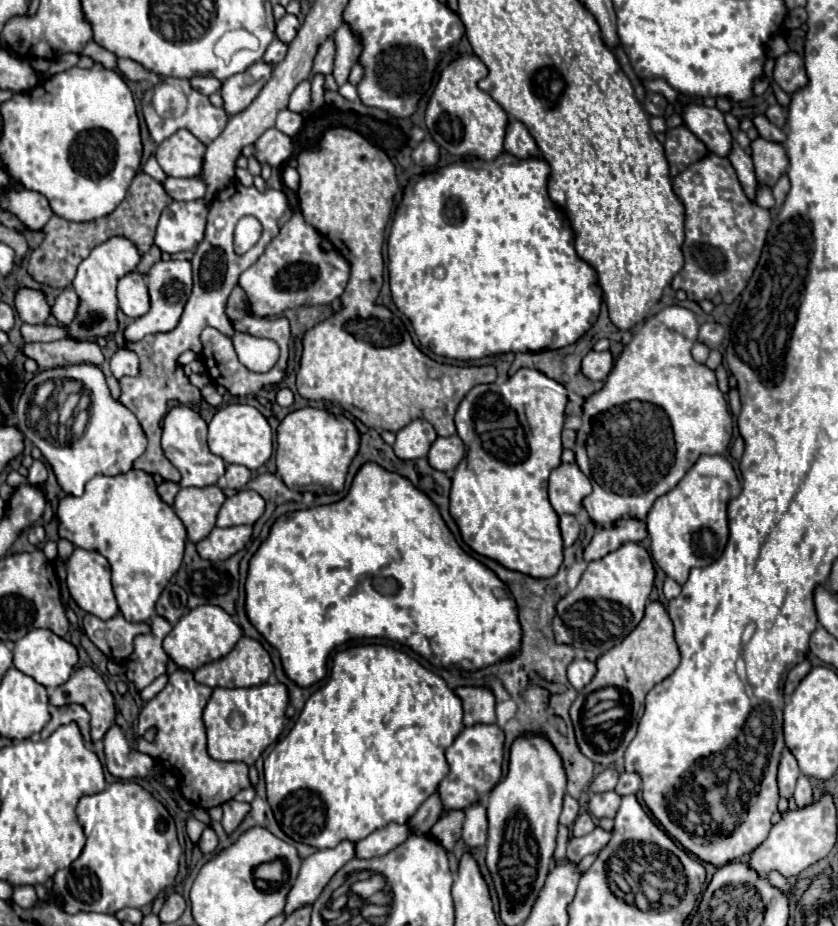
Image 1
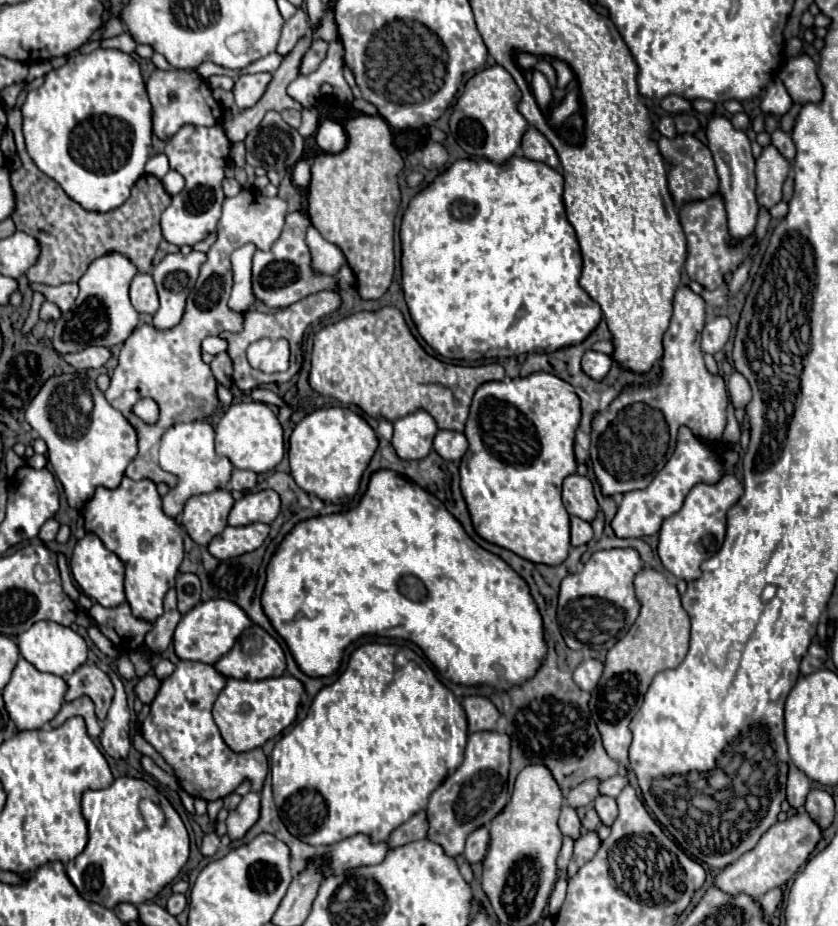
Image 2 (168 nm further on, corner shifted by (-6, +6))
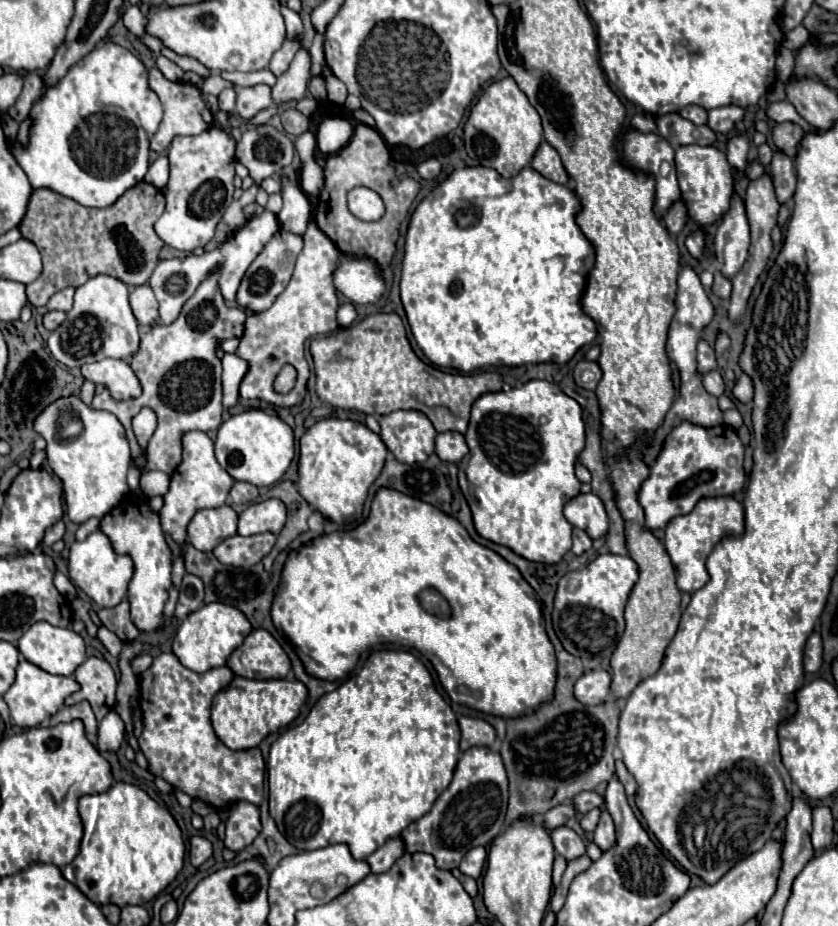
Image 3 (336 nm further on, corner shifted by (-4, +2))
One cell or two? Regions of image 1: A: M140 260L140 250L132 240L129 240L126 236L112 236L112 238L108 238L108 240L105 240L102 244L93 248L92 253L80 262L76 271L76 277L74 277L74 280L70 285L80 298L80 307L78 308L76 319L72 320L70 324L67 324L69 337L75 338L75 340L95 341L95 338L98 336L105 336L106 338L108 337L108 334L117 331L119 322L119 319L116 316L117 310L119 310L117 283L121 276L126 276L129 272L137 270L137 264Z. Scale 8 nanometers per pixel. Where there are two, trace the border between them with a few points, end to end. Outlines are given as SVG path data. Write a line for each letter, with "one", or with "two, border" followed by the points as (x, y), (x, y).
A: one

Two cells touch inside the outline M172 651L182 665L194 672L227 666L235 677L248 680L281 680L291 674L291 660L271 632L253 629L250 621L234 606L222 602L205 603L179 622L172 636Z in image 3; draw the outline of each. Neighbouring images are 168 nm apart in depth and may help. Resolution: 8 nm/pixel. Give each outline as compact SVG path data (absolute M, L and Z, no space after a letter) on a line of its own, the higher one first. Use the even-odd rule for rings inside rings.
M218 601L205 603L179 622L175 635L172 636L171 647L176 658L186 668L194 672L206 672L226 665L227 658L242 645L251 630L253 626L250 625L250 621L234 606Z
M253 629L241 646L230 654L226 665L235 677L248 680L281 680L291 674L291 660L271 632Z

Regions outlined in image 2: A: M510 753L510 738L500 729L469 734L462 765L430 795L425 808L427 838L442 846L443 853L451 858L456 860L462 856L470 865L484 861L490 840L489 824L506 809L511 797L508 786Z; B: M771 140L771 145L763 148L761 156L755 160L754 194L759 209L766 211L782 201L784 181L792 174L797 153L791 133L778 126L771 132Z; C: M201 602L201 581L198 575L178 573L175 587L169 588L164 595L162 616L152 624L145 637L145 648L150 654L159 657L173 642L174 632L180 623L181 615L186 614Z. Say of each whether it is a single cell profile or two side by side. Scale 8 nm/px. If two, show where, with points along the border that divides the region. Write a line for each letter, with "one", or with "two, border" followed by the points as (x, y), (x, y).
A: two, border (488, 827), (482, 826), (476, 829), (465, 840), (462, 855)
B: two, border (771, 145), (781, 153), (791, 163)
C: two, border (175, 587), (176, 607), (181, 614)

